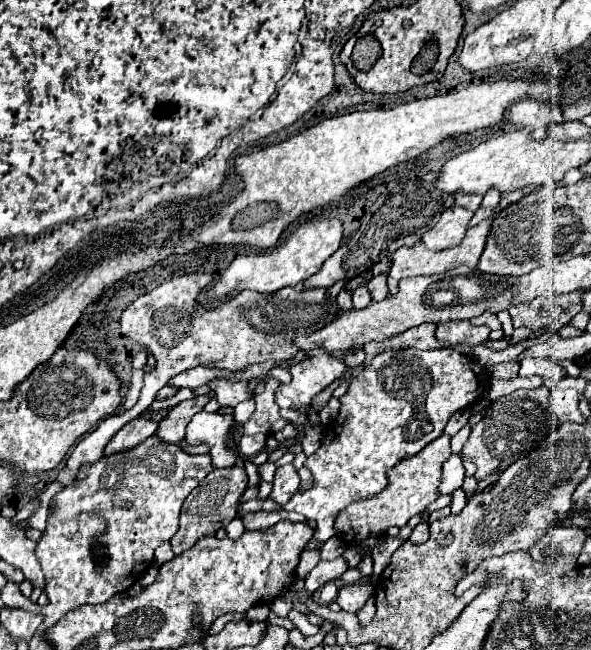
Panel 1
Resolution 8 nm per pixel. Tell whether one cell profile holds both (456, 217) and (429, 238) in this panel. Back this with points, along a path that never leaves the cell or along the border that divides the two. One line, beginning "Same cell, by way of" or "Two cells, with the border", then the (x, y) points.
Same cell, by way of (445, 230)

